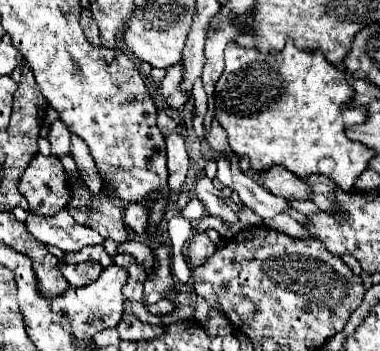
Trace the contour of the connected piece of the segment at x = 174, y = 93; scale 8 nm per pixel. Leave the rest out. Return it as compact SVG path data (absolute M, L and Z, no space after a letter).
M174 64L172 68L168 68L168 74L164 76L164 80L162 80L162 84L160 84L162 98L164 98L166 104L172 106L172 108L180 108L180 106L184 106L184 102L188 100L188 98L180 92L180 88L178 88L180 80L182 80L182 64Z

